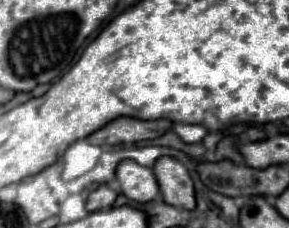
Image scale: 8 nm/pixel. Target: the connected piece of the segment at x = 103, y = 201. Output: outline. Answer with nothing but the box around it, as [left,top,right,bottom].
[86,184,118,212]

